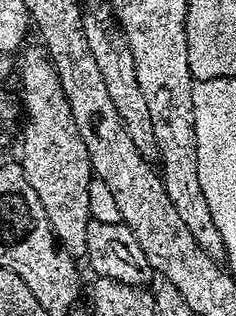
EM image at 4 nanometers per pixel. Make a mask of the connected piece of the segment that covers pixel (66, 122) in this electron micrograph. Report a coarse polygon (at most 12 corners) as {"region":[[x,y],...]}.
{"region":[[48,60],[22,71],[28,192],[84,250],[89,156]]}

